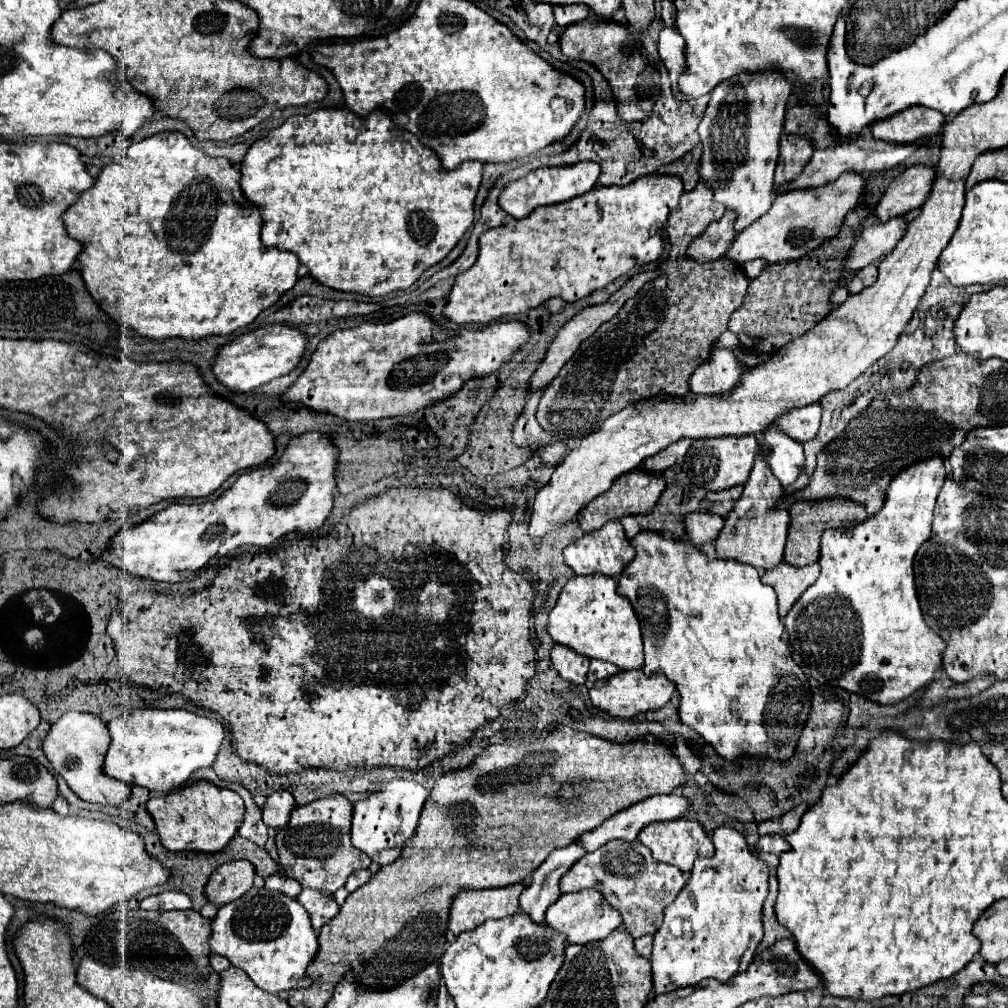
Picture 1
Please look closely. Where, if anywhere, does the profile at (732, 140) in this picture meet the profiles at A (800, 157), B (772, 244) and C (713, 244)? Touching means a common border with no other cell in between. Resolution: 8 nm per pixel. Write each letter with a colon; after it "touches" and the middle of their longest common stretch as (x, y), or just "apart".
A: touches (775, 169)
B: touches (760, 216)
C: touches (734, 220)

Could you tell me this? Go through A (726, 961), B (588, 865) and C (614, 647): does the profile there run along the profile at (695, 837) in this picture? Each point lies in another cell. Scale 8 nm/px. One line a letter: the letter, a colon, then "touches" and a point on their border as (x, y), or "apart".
A: touches (704, 857)
B: touches (658, 860)
C: apart

